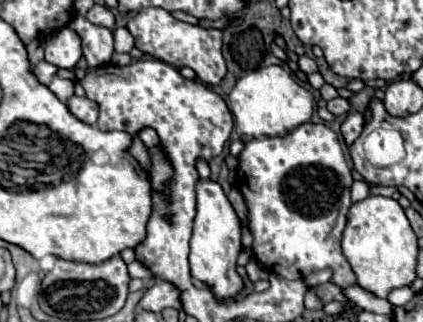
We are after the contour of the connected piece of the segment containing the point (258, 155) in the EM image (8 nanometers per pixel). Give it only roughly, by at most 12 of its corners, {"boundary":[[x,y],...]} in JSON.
{"boundary":[[307,122],[247,142],[255,258],[287,280],[355,276],[339,244],[353,176]]}

